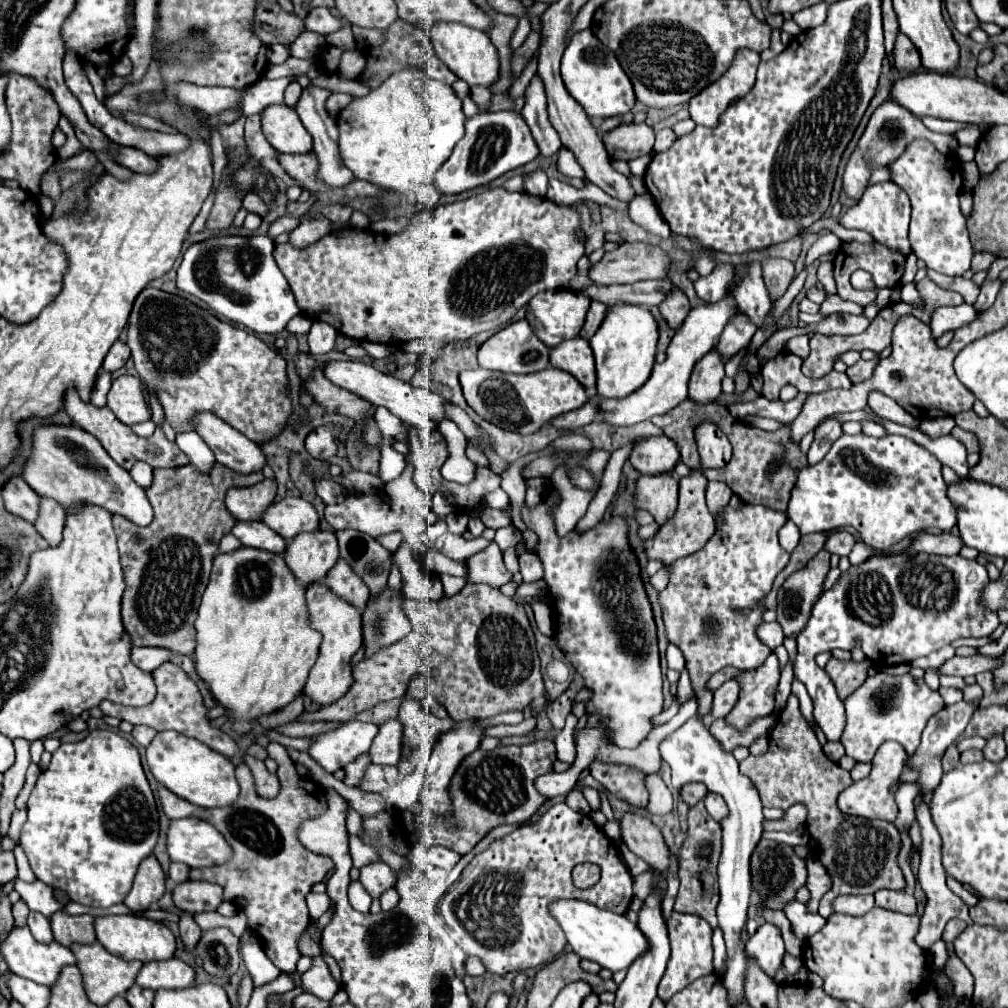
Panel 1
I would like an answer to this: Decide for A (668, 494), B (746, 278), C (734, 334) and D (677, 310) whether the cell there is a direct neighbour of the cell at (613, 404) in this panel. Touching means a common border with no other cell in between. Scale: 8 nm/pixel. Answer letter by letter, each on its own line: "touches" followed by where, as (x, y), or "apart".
A: apart
B: touches (734, 297)
C: touches (723, 329)
D: touches (684, 319)

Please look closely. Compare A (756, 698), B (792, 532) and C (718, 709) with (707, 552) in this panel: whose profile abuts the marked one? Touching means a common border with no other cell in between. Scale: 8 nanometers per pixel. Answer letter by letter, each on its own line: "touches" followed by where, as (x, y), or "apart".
A: touches (735, 667)
B: touches (778, 538)
C: touches (711, 705)

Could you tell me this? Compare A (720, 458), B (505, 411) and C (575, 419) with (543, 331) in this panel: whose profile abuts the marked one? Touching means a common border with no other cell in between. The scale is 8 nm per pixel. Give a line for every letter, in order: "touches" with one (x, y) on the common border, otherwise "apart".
A: apart
B: apart
C: apart

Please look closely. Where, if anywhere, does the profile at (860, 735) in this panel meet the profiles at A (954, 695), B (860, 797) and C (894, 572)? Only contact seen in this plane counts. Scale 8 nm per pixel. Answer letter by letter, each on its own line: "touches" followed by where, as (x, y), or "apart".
A: touches (941, 697)
B: touches (891, 740)
C: touches (844, 721)

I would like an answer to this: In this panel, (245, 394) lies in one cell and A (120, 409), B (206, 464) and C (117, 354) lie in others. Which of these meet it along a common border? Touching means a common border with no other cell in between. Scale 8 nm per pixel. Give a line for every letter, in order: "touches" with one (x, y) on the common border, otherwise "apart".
A: touches (142, 382)
B: touches (185, 431)
C: touches (129, 348)

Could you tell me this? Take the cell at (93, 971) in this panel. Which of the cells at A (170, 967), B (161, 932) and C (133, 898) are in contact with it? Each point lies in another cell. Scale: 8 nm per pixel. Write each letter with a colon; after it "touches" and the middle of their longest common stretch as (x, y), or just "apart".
A: touches (137, 972)
B: touches (117, 955)
C: apart

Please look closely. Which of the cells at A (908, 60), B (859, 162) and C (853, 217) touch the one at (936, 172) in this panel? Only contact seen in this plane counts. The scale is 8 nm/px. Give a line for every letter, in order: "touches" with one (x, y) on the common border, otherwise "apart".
A: apart
B: touches (925, 139)
C: touches (910, 209)

